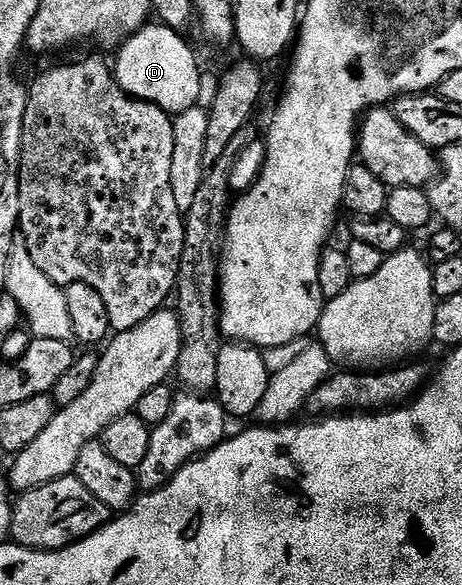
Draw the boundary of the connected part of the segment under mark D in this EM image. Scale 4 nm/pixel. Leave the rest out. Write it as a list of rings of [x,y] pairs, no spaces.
[[[148,25],[136,31],[118,48],[113,74],[120,89],[134,99],[144,99],[172,116],[196,106],[199,95],[199,63],[180,32],[166,25]]]

